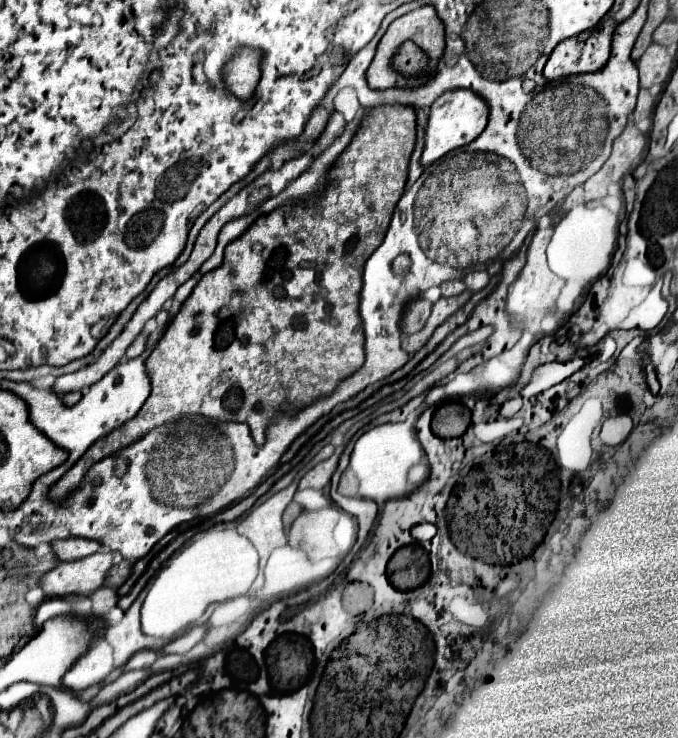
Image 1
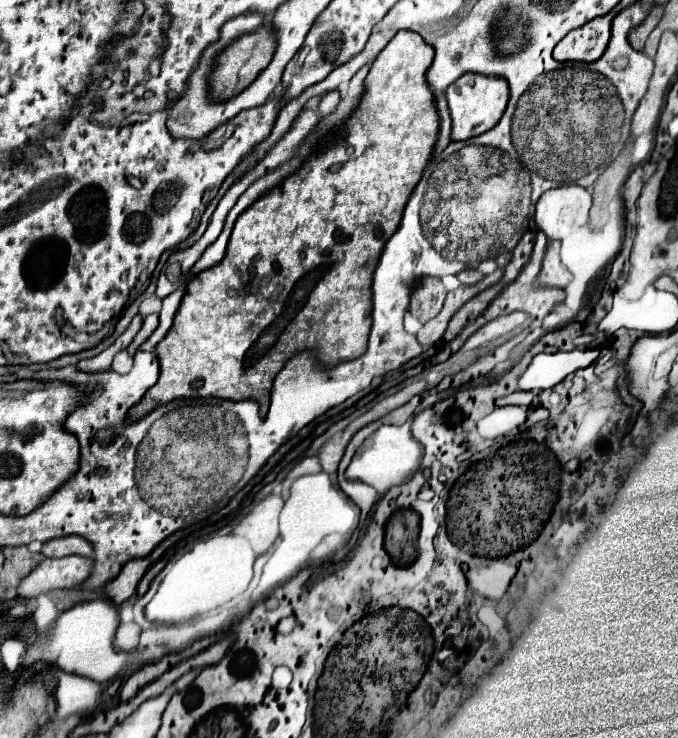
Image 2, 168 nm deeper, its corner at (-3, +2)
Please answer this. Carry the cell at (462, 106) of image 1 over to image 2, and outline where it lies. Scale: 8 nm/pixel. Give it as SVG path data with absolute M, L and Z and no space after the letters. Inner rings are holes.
M466 72L452 86L448 86L446 96L450 106L450 116L452 116L452 140L468 140L496 126L496 122L502 118L506 110L510 88L506 78L502 76L482 76L482 74Z

